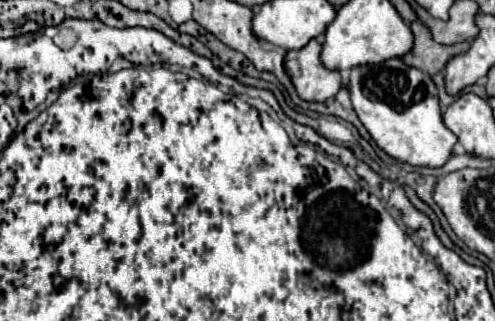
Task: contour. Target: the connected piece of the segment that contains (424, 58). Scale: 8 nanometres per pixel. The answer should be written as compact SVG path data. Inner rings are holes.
M415 20L409 24L413 34L415 34L415 46L413 50L403 58L405 64L413 66L413 68L421 68L425 74L437 74L445 68L445 64L459 54L465 54L469 50L469 42L461 42L461 44L437 44L431 36L429 36L429 28L425 28L425 24L421 24L421 20Z

